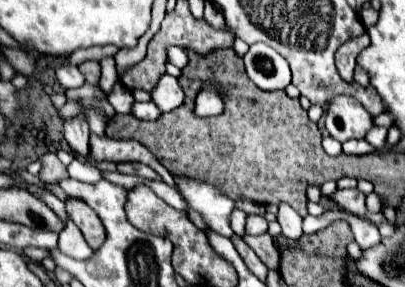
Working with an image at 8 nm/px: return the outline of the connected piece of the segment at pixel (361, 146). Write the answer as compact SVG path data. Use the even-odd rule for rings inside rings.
M347 140L343 142L343 152L345 154L355 154L355 156L361 156L361 154L369 154L373 152L375 148L367 142L367 140Z

